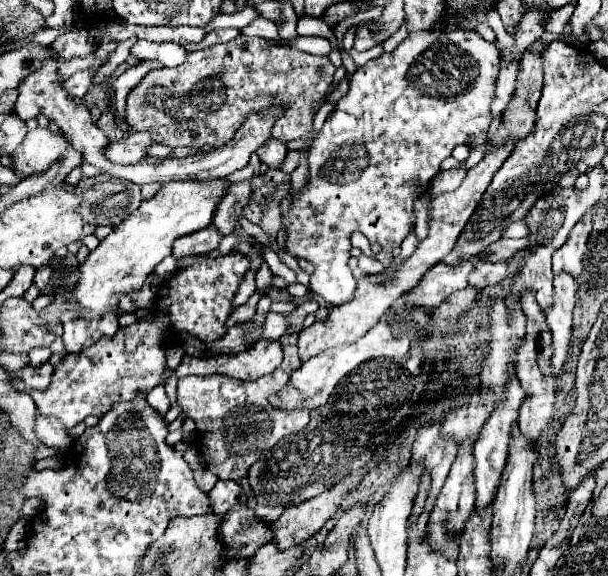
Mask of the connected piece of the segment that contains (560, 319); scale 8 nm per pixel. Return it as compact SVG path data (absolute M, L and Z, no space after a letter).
M559 274L559 276L555 276L553 286L555 286L553 308L547 312L547 324L551 328L551 338L553 338L551 370L553 370L553 378L561 380L563 364L569 356L567 352L569 352L569 346L571 346L577 282L569 274Z

